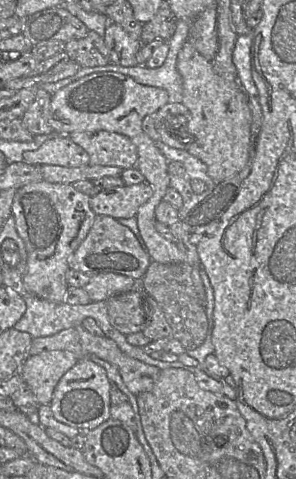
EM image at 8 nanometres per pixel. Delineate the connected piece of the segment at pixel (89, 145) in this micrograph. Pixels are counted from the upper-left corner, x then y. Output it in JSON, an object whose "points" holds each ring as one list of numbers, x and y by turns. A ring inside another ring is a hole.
{"points":[[101,130,72,132,68,137,88,153,88,165,119,167,123,170,137,165,137,148,127,136]]}

